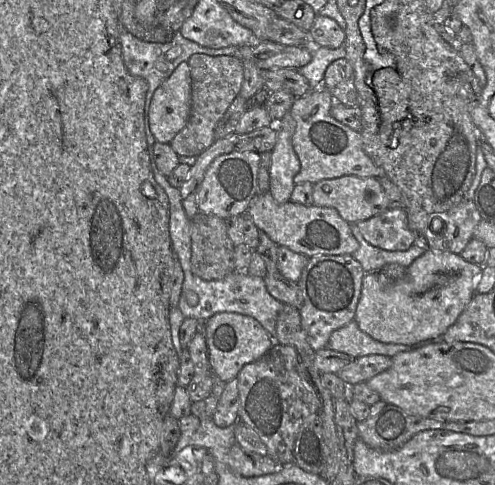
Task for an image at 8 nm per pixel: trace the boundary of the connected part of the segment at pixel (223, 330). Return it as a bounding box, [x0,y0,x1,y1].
[200,313,275,382]

